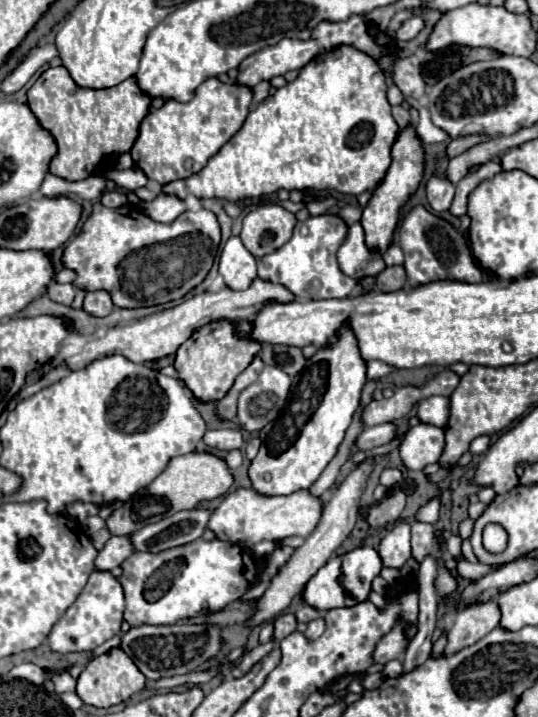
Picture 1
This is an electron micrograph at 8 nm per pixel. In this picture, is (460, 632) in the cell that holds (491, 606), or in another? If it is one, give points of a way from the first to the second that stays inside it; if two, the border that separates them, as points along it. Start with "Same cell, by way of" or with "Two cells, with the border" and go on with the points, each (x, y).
Same cell, by way of (475, 613)

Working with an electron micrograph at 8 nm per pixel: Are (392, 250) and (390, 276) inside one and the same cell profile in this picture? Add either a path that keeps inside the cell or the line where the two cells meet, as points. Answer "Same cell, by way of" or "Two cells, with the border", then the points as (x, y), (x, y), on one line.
Two cells, with the border (386, 266), (404, 264)

